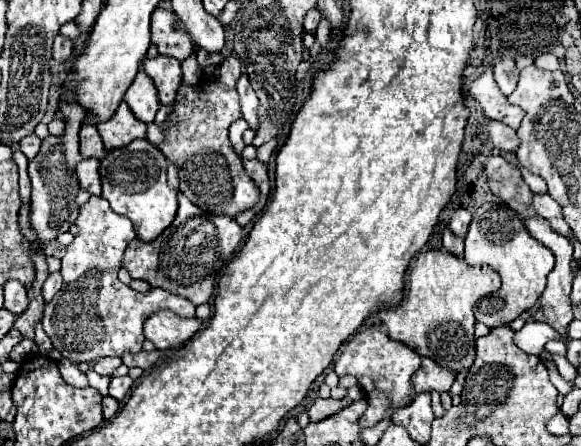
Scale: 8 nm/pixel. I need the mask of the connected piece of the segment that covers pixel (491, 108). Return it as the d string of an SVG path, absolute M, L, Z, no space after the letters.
M486 70L478 78L474 78L468 92L480 104L482 112L488 118L502 120L502 122L506 122L512 128L518 128L520 126L524 112L518 106L508 104L506 96L500 92L498 84L492 78L492 70Z

